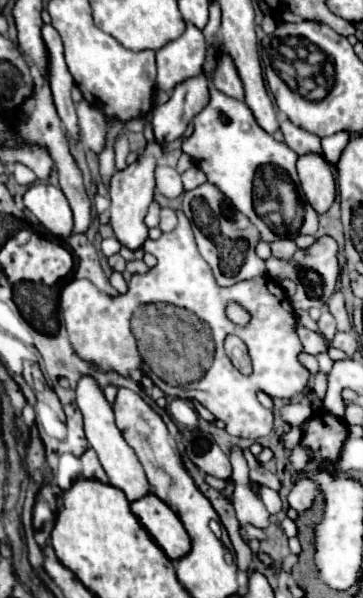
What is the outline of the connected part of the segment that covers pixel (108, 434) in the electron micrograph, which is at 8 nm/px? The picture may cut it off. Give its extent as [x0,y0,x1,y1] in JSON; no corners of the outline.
[76,377,150,501]

